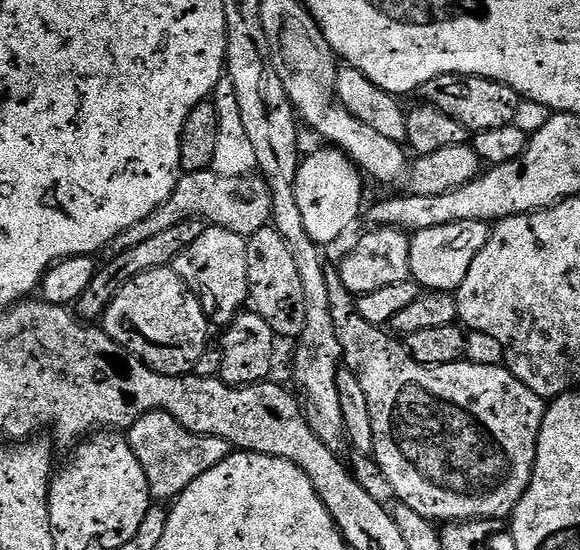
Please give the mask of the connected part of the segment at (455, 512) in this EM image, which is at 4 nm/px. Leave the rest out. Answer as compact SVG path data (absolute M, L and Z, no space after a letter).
M326 266L325 272L327 273L327 293L331 297L331 321L335 321L335 334L339 336L344 366L353 371L355 377L359 377L359 385L367 397L367 413L371 413L371 433L373 434L371 455L376 459L379 469L383 469L383 477L387 477L387 481L391 481L394 496L398 500L401 499L400 502L404 506L415 509L415 513L419 513L423 518L437 525L460 523L463 519L508 520L512 516L513 510L519 505L523 493L527 493L527 485L533 476L537 442L547 406L546 400L531 389L527 389L527 385L523 385L523 381L514 377L509 372L509 368L504 365L475 365L462 361L451 365L428 367L415 361L409 356L409 350L406 349L400 338L394 337L388 330L382 329L376 323L368 323L361 319L361 315L357 312L357 299L347 289L347 285L343 285L340 270L336 266Z

